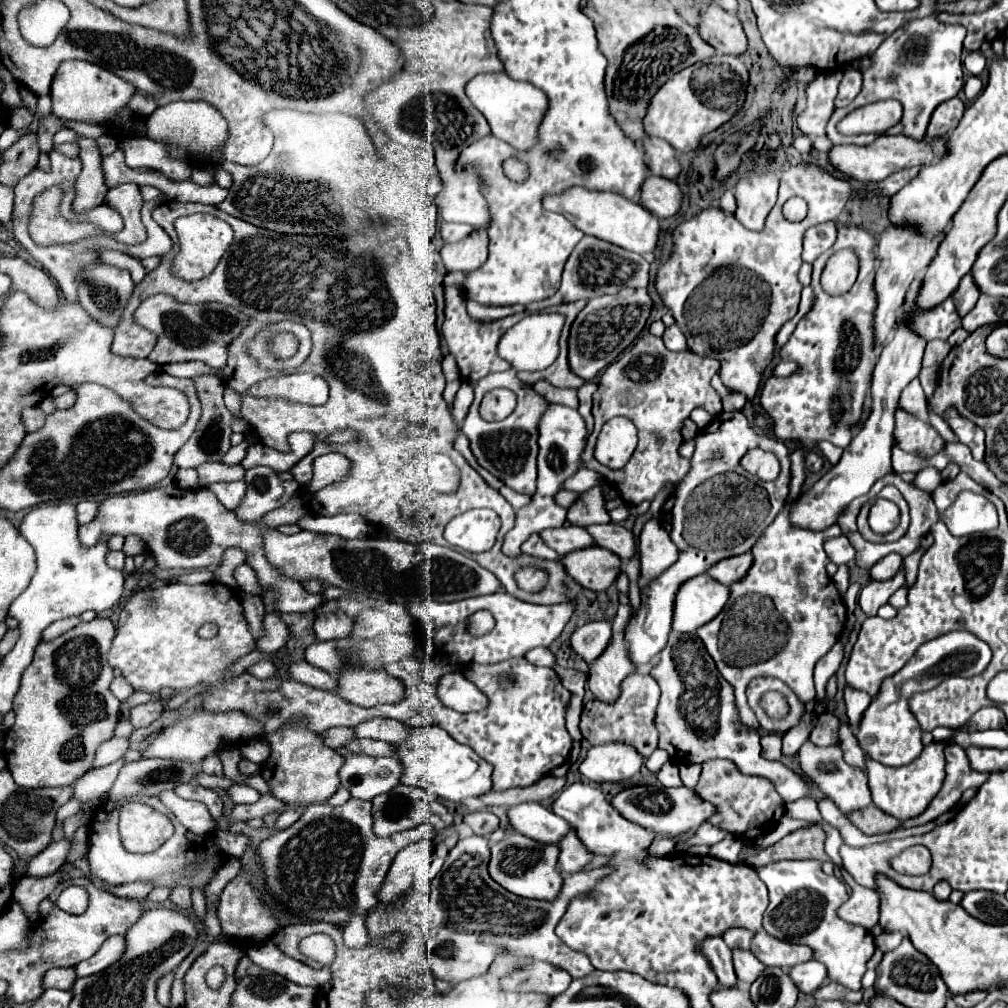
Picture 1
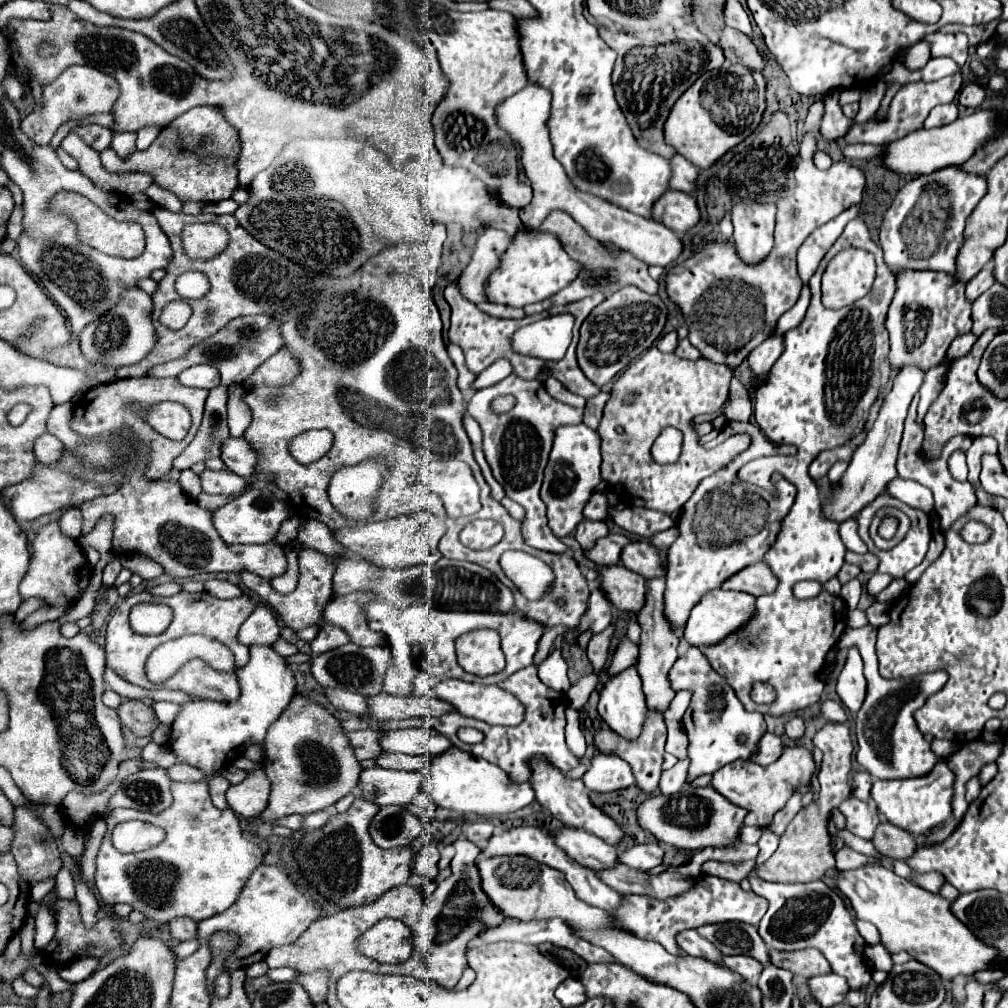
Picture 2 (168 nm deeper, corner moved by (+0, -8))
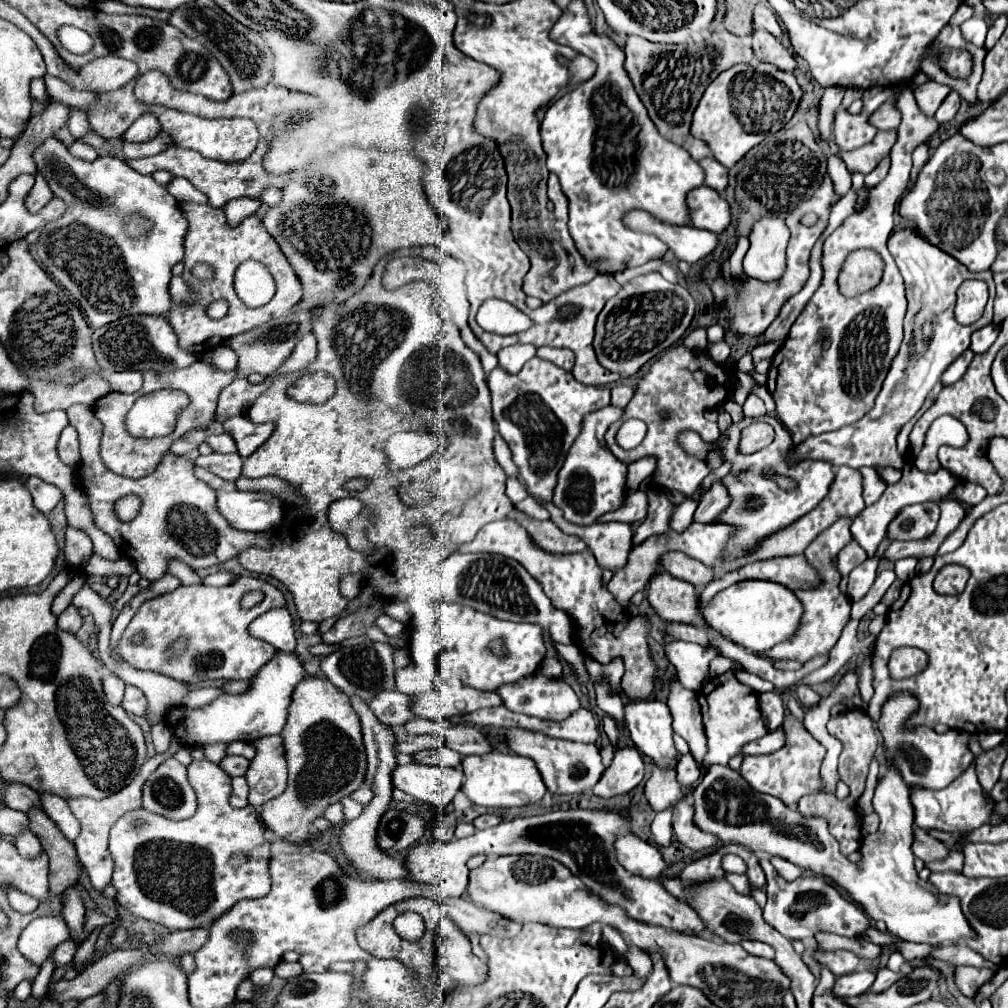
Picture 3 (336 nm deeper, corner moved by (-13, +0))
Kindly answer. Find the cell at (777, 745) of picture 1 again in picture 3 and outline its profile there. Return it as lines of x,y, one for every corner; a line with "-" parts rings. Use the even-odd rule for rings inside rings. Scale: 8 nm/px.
779,728
779,730
775,730
775,732
765,734
765,736
759,738
759,740
753,740
753,742
745,744
743,750
741,750
741,754
743,754
743,756
749,756
749,754
773,754
773,752
777,752
783,744
785,744
785,736
783,736
783,728

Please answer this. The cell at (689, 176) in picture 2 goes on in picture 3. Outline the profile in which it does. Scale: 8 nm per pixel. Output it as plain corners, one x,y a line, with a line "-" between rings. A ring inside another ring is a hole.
705,158
699,164
705,170
705,184
717,192
723,192
727,188
727,172
729,170
723,164
719,164
715,158

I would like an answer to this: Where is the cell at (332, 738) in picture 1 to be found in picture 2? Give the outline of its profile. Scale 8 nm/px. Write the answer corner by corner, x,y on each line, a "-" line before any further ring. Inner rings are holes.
356,730
356,732
346,732
352,748
354,748
354,756
358,760
366,760
372,758
376,754
382,754
382,748
378,748
378,736
380,732
376,730

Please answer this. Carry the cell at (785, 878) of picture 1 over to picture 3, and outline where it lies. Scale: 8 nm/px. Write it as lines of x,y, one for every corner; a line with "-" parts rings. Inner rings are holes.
761,858
759,864
767,876
767,888
765,888
767,904
763,916
765,922
771,924
783,936
791,940
795,938
803,940
803,938
813,938
817,932
833,932
853,938
853,936
861,936
863,928
871,926
865,912
855,902
851,902
839,888
829,884
825,878
807,876
795,882
787,882
777,874
777,870
771,866
767,858

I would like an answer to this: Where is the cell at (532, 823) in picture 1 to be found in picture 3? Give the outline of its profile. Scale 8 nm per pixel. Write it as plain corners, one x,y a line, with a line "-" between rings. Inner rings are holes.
635,834
619,836
619,840
615,840
615,848
623,868
641,878
659,880
667,868
667,862
663,860
661,852
655,846
637,838

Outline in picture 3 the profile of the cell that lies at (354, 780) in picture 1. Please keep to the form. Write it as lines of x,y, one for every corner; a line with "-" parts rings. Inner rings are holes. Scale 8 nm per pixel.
407,764
393,772
393,786
419,802
447,808
463,784
461,768

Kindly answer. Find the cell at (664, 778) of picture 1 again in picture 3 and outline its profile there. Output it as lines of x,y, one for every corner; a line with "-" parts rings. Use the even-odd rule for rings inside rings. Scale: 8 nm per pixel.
691,754
681,756
679,768
677,768
677,780
679,780
679,784
681,784
683,788
687,788
687,786
691,786
699,776
701,776
701,772
699,772
697,762
693,760
693,756
691,756

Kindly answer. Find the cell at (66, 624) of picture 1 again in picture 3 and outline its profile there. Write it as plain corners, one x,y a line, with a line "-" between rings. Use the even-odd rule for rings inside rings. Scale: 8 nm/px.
69,606
69,608
57,618
57,626
59,626
61,630
71,632
71,634
75,634
75,632
81,628
81,624
83,624
83,618
81,618
81,614
77,612
75,606

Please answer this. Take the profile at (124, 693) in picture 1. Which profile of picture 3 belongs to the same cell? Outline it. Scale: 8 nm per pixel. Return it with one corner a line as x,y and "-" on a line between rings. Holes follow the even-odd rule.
107,674
103,678
103,692
105,692
105,698
109,700
109,704
113,704
113,706
121,704
123,688
125,688
125,682
121,678
117,678
115,674

